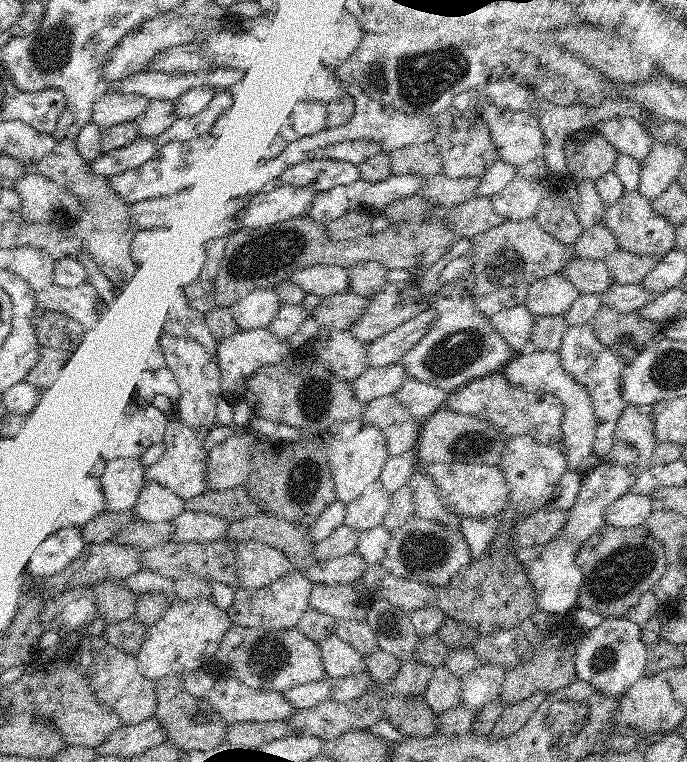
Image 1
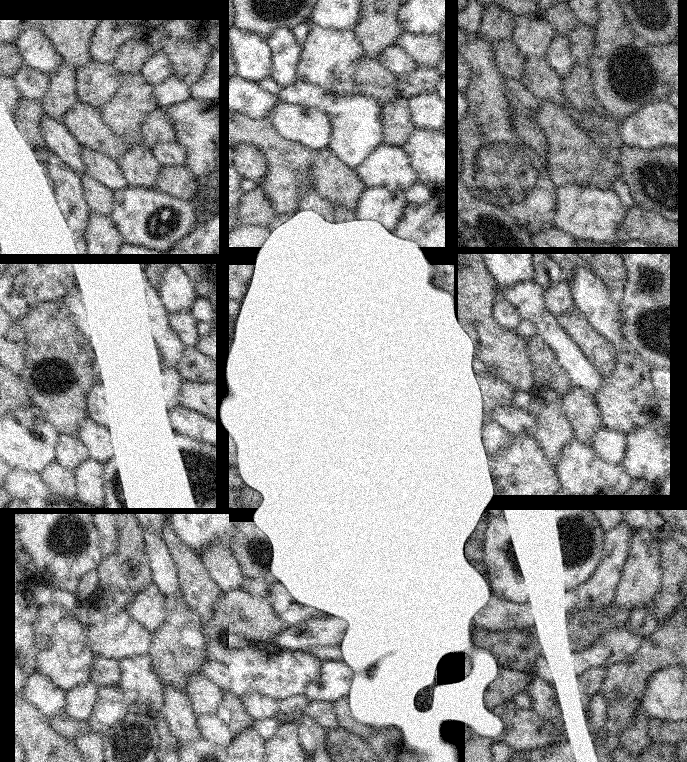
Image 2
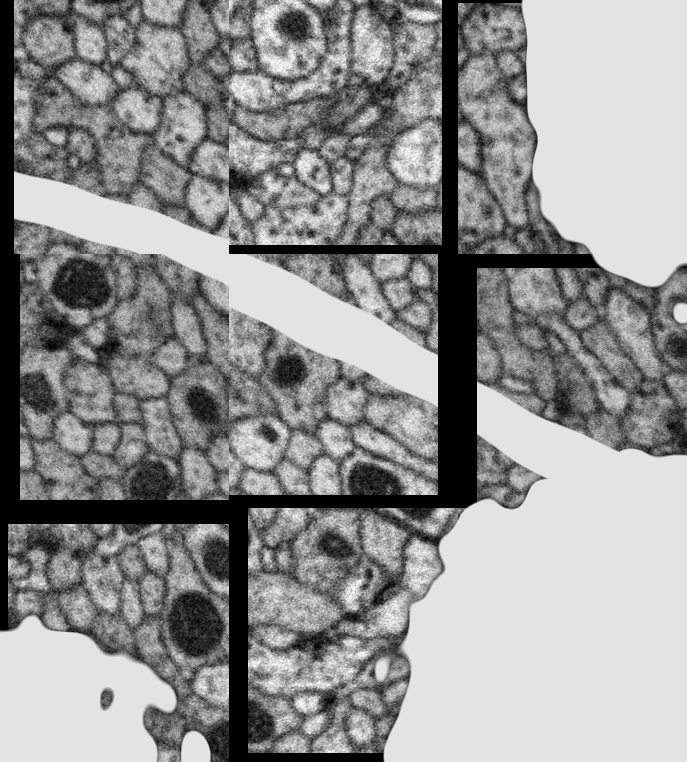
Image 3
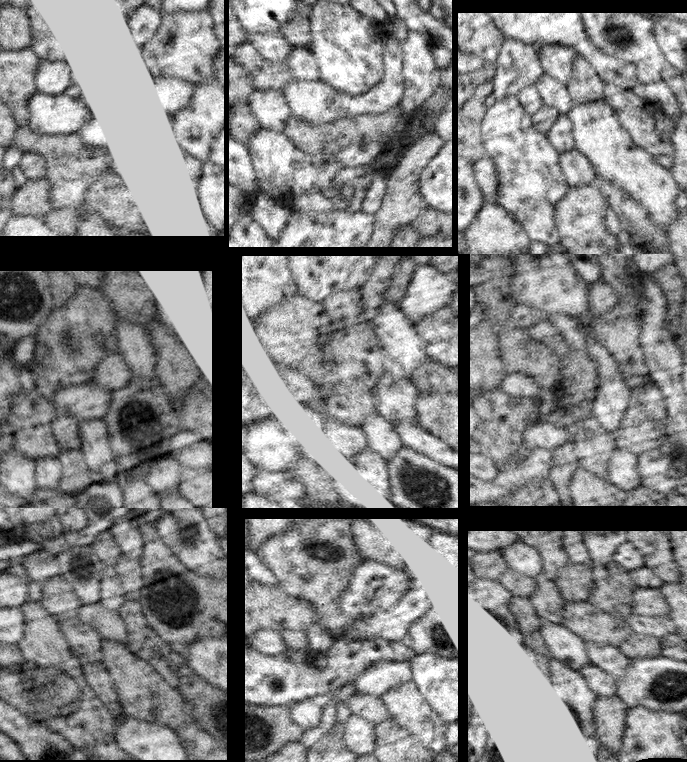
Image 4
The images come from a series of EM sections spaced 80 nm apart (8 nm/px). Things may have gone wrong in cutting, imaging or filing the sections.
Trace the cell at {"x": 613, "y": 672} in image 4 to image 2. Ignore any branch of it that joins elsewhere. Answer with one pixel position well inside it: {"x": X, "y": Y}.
{"x": 107, "y": 171}

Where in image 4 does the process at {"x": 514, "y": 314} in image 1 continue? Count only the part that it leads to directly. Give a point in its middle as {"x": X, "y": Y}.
{"x": 487, "y": 537}

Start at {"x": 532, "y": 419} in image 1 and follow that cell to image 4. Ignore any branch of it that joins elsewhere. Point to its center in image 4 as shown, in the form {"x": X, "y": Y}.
{"x": 382, "y": 544}

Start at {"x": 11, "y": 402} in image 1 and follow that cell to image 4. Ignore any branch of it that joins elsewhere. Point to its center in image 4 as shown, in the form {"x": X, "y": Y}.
{"x": 270, "y": 108}

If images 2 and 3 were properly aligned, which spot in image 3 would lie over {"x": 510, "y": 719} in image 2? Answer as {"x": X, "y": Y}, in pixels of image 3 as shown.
{"x": 270, "y": 184}

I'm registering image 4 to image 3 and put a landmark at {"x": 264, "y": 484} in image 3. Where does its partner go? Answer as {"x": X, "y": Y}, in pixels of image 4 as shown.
{"x": 272, "y": 478}

